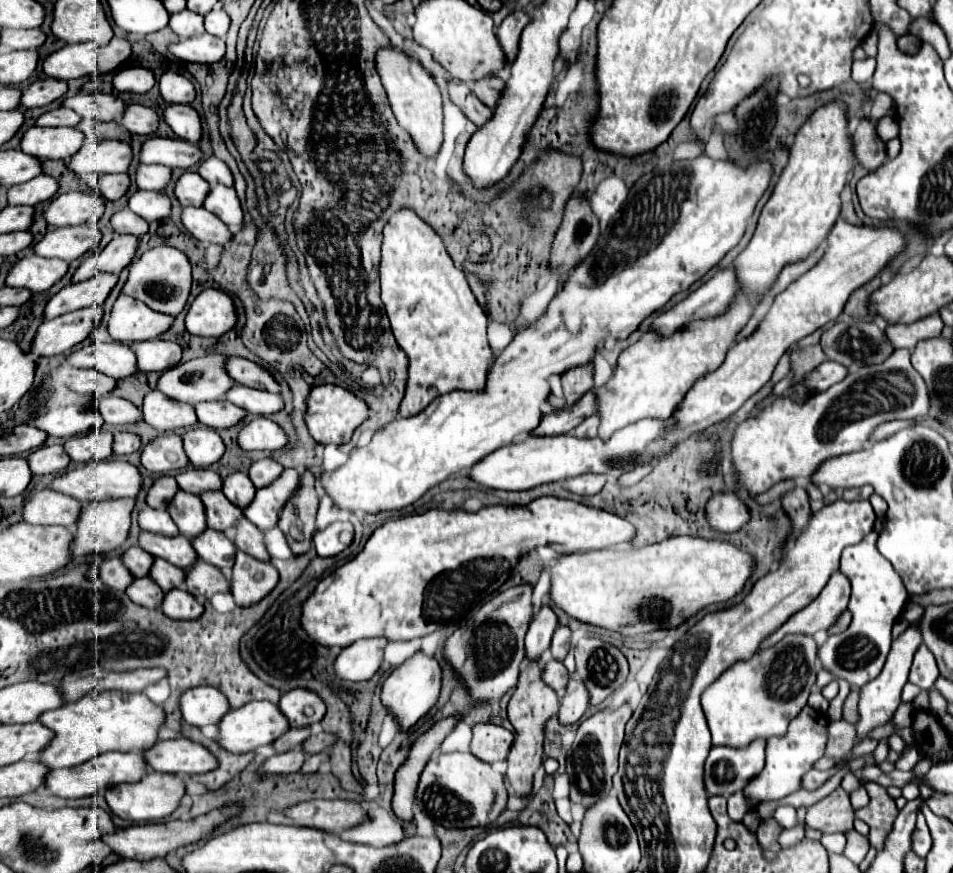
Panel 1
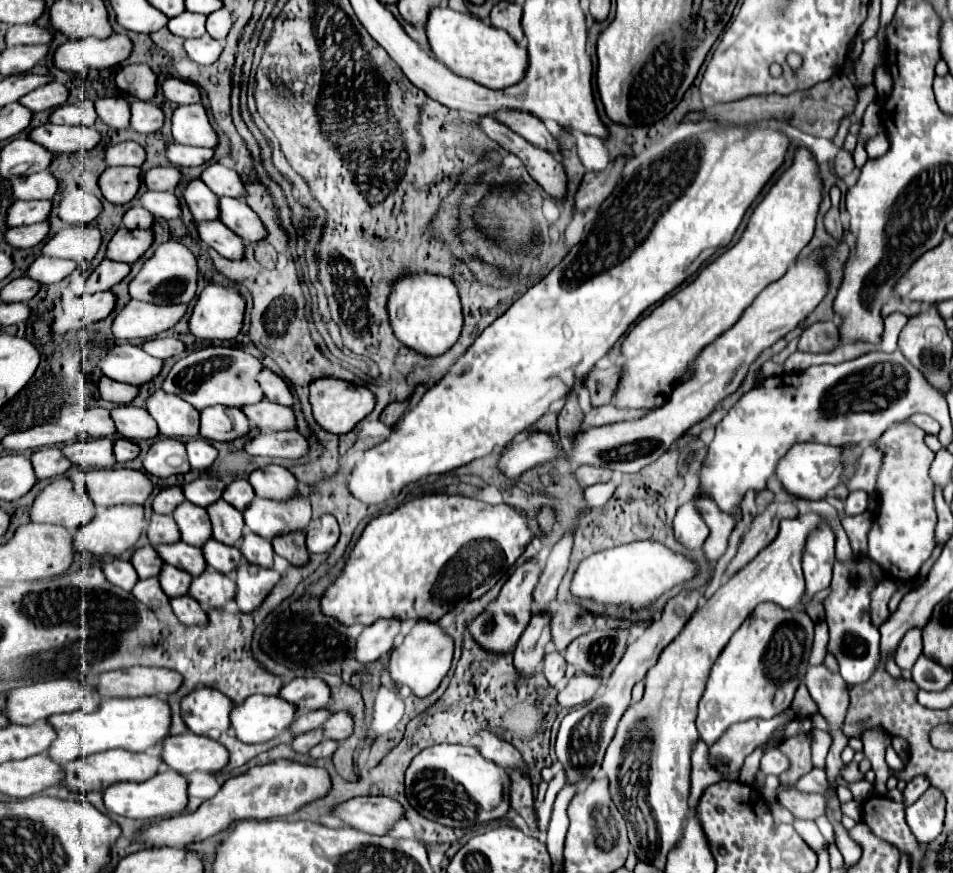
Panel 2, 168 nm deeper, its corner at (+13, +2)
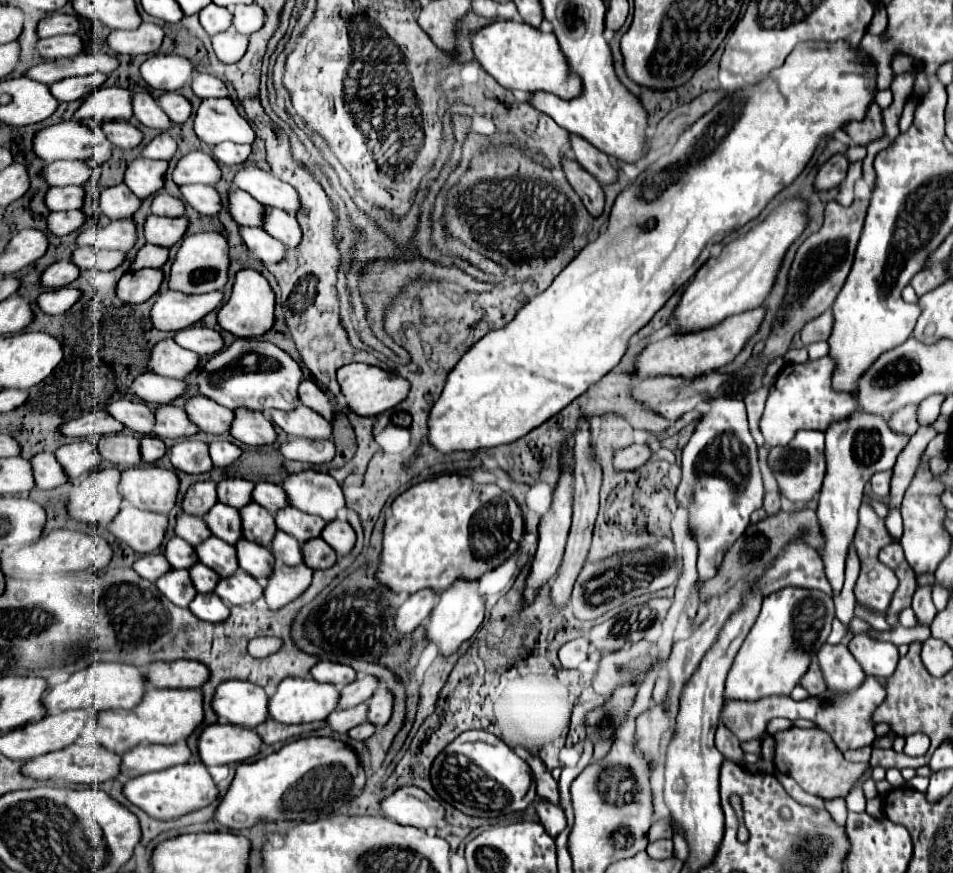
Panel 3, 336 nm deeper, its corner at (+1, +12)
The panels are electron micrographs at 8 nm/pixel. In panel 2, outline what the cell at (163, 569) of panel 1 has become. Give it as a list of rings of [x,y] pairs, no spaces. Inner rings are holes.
[[[164,564],[160,574],[158,574],[158,582],[160,588],[164,590],[166,596],[176,598],[176,596],[184,596],[188,592],[192,576],[188,572],[182,572],[180,568],[174,568],[170,564]]]

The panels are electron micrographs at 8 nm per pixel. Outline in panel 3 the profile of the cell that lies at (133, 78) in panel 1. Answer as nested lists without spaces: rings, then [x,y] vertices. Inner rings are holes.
[[[170,54],[170,56],[150,56],[142,68],[142,78],[158,90],[180,90],[182,86],[190,84],[192,74],[196,72],[194,64],[178,54]]]

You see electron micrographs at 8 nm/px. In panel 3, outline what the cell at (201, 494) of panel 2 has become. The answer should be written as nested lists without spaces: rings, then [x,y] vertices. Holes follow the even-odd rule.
[[[242,478],[222,480],[218,484],[218,498],[220,498],[220,502],[240,510],[244,504],[252,502],[252,486],[256,486],[256,484],[250,480],[242,480]]]

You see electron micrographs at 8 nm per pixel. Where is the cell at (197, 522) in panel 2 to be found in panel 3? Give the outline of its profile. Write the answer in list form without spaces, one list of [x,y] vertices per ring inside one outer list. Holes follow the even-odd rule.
[[[216,504],[206,516],[204,516],[208,528],[212,530],[214,536],[228,544],[240,542],[244,534],[240,534],[240,512],[228,504]]]

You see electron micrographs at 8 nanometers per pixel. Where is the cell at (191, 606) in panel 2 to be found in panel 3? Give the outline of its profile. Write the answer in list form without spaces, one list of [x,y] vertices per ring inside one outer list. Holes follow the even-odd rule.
[[[214,592],[198,594],[192,600],[190,610],[194,616],[198,616],[200,620],[206,620],[206,622],[224,622],[230,616],[228,606],[220,598],[216,598]]]

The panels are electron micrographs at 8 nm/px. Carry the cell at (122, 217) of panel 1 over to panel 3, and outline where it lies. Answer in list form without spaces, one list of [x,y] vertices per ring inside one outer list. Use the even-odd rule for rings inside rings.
[[[156,194],[150,210],[152,210],[152,214],[156,214],[156,216],[182,216],[184,210],[186,210],[186,206],[184,206],[184,202],[180,202],[180,198],[176,198],[176,196]]]

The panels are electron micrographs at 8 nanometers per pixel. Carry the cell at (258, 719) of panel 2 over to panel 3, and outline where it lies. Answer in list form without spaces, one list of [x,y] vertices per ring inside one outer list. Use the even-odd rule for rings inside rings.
[[[284,678],[276,690],[276,694],[270,698],[270,718],[284,722],[284,724],[302,724],[302,722],[314,722],[314,720],[326,720],[330,712],[338,708],[340,688],[332,684],[316,682],[314,678]]]

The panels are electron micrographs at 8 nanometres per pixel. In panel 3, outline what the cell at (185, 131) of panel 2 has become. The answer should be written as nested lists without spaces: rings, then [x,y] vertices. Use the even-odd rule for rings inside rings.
[[[230,98],[204,100],[198,108],[194,130],[196,136],[208,146],[216,146],[220,142],[252,144],[256,140],[250,122],[240,116],[238,108]]]

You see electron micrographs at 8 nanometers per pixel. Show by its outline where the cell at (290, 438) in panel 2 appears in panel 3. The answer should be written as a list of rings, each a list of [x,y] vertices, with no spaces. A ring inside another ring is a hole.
[[[290,436],[280,444],[280,452],[288,460],[306,464],[326,464],[336,456],[336,446],[330,440],[304,440]]]

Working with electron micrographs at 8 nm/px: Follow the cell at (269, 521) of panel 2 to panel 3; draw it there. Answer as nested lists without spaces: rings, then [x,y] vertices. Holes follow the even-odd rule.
[[[286,508],[276,514],[276,526],[304,544],[312,538],[318,538],[320,532],[324,530],[326,522],[312,514],[304,514],[296,508]]]

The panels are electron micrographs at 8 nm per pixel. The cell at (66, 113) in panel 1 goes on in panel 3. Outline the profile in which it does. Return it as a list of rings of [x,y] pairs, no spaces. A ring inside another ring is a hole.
[[[96,88],[76,110],[74,118],[92,118],[96,122],[114,122],[132,118],[132,90],[126,88]]]

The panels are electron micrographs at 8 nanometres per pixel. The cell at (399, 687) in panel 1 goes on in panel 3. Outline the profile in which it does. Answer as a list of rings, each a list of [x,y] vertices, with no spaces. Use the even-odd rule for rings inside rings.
[[[454,582],[448,590],[444,590],[444,594],[440,594],[440,600],[428,618],[428,640],[436,642],[444,656],[450,656],[464,640],[468,640],[478,630],[484,620],[484,610],[486,598],[480,594],[480,582]]]

